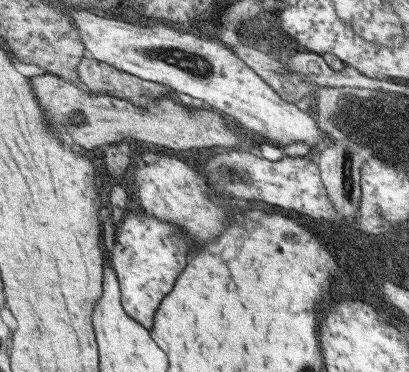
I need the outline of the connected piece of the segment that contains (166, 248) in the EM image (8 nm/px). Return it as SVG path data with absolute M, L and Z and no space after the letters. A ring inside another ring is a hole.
M133 211L121 214L110 261L118 273L126 311L145 328L152 329L161 300L167 296L167 292L173 286L173 280L185 266L189 246L181 229L173 227L171 223L159 217L147 212L141 214Z

